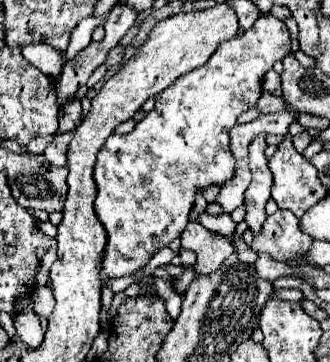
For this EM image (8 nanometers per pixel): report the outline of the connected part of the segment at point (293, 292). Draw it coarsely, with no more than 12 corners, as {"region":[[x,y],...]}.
{"region":[[281,289],[272,298],[300,302],[304,297],[298,289]]}

